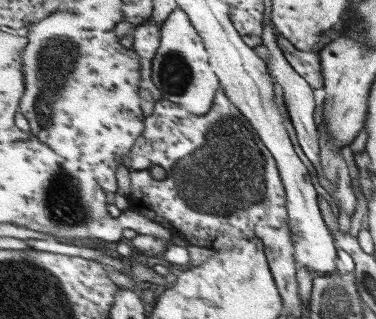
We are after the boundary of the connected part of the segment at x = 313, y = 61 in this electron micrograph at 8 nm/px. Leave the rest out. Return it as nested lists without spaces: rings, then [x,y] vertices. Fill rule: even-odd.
[[[278,33],[278,45],[290,65],[312,85],[312,88],[322,88],[325,85],[322,60],[318,53],[303,52],[281,33]]]

